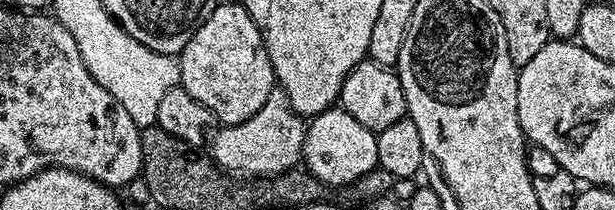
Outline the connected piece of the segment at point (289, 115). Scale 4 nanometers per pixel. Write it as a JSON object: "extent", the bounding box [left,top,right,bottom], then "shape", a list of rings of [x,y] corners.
{"extent":[208,88,306,176],"shape":[[[276,88],[268,100],[264,100],[264,108],[260,108],[256,116],[248,116],[248,120],[235,126],[222,126],[209,143],[208,154],[223,171],[273,176],[285,170],[293,170],[299,165],[305,135],[306,122],[302,115],[290,107],[285,92]]]}

